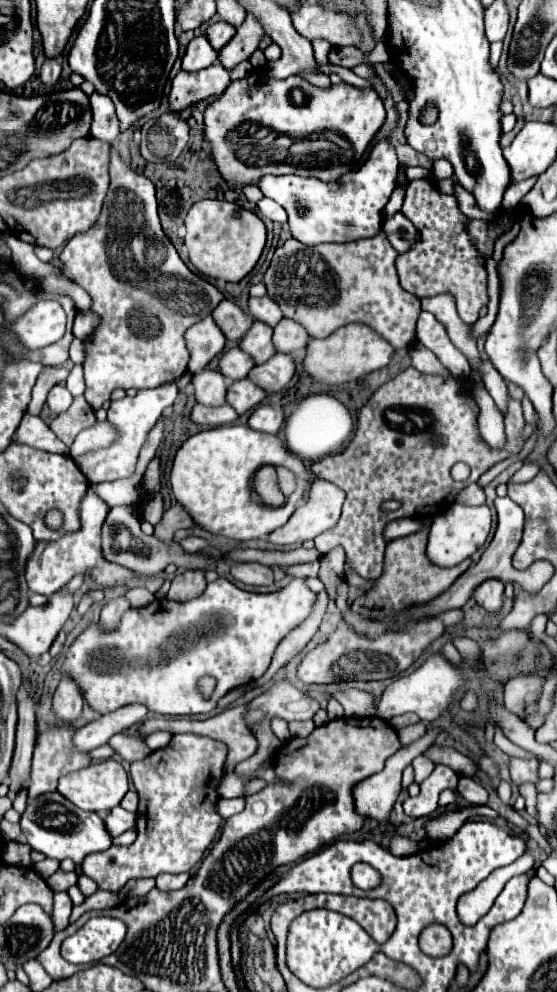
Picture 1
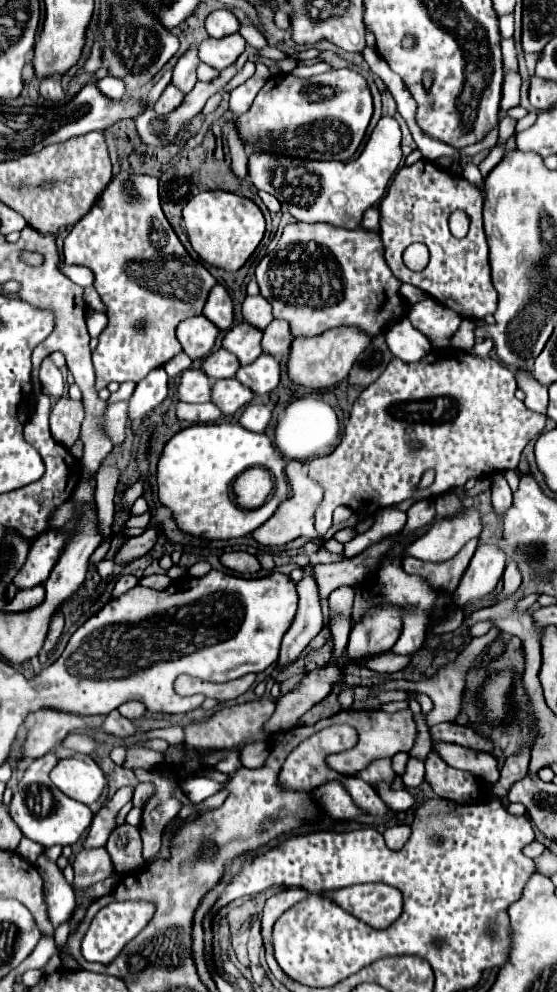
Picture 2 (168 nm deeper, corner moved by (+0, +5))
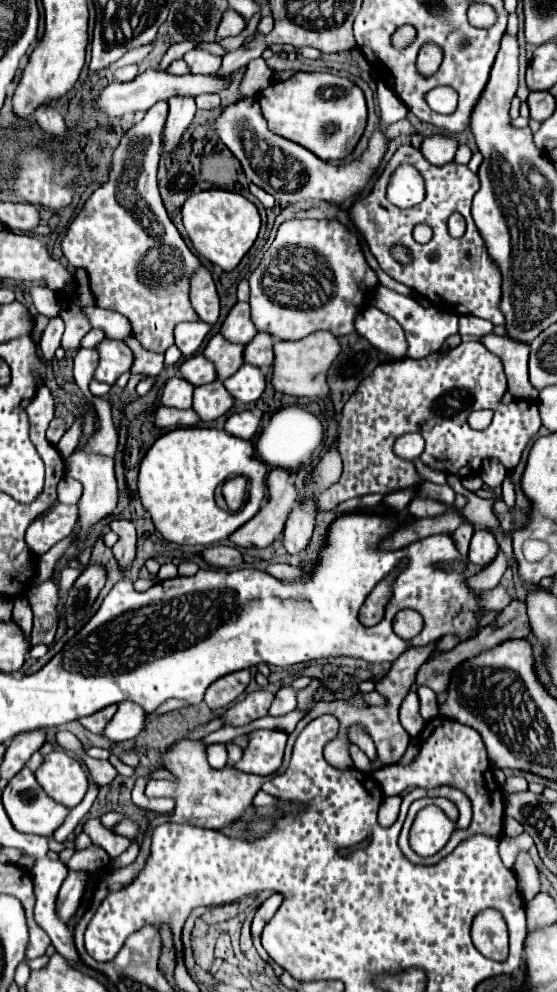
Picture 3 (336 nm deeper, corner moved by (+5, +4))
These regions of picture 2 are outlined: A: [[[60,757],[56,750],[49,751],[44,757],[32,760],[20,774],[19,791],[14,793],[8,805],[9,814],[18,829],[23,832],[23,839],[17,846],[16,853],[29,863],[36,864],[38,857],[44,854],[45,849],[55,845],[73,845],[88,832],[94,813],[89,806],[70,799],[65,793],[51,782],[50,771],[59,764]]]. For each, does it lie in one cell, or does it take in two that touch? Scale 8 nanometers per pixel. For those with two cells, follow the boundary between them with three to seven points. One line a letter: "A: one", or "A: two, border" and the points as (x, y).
A: two, border (23, 836), (38, 842), (44, 849)

